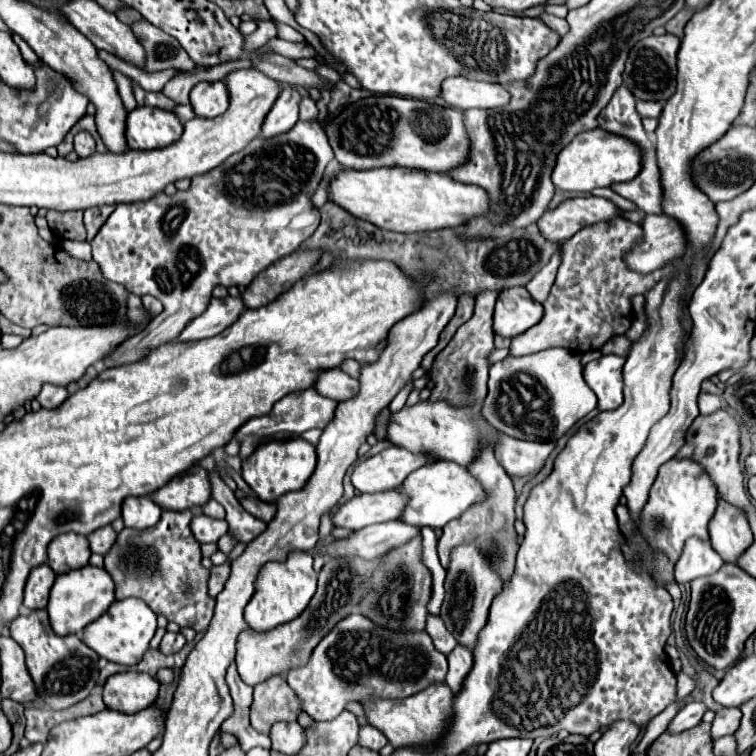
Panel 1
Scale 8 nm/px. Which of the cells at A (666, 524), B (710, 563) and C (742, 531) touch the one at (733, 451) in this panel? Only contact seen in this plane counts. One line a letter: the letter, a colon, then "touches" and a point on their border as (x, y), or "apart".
A: touches (703, 471)
B: apart
C: touches (733, 505)

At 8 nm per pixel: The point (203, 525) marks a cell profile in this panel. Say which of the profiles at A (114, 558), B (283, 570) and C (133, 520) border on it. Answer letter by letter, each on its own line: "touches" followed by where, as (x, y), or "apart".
A: touches (191, 529)
B: apart
C: apart

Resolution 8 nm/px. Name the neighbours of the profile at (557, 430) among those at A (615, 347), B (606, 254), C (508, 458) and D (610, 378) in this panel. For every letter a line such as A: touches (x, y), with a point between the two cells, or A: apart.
A: apart
B: touches (547, 349)
C: touches (524, 439)
D: touches (589, 386)

